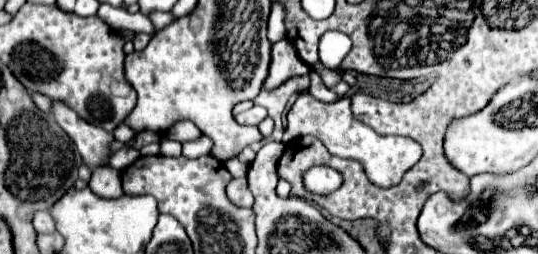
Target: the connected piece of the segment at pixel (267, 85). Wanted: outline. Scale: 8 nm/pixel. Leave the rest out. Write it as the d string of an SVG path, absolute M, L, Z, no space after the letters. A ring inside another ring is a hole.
M283 39L283 41L271 45L271 65L269 65L269 73L267 73L267 79L263 81L261 89L273 91L279 85L283 85L285 81L289 81L291 77L305 75L305 73L309 73L309 67L303 63L303 59L299 59L295 45L289 43L287 39Z

